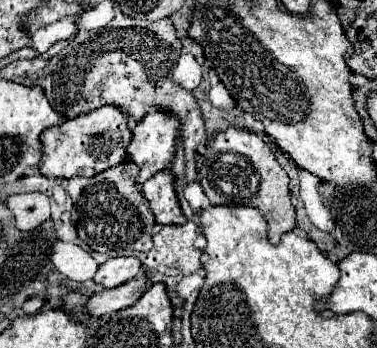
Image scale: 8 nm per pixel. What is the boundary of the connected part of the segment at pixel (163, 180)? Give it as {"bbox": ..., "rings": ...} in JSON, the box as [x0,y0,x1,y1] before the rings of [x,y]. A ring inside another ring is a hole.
{"bbox":[142,171,186,225],"rings":[[[162,171],[148,179],[142,185],[142,195],[148,199],[150,209],[160,225],[184,225],[186,217],[180,211],[176,193],[174,193],[174,177],[168,171]]]}

